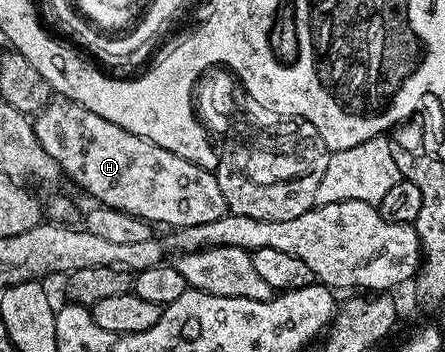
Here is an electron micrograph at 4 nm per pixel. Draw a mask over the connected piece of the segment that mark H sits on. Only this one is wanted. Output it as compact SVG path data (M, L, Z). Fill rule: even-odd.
M61 96L55 97L44 109L38 111L33 123L36 140L40 140L44 152L56 160L67 179L70 177L80 189L87 190L95 198L95 203L128 212L151 224L163 222L166 226L178 226L177 228L212 224L228 213L224 192L220 192L215 171L200 168L192 164L192 160L184 160L176 156L176 152L168 152L168 148L160 148L160 144L152 144L112 124L112 120L104 120L104 116L96 116L96 112L80 104Z

